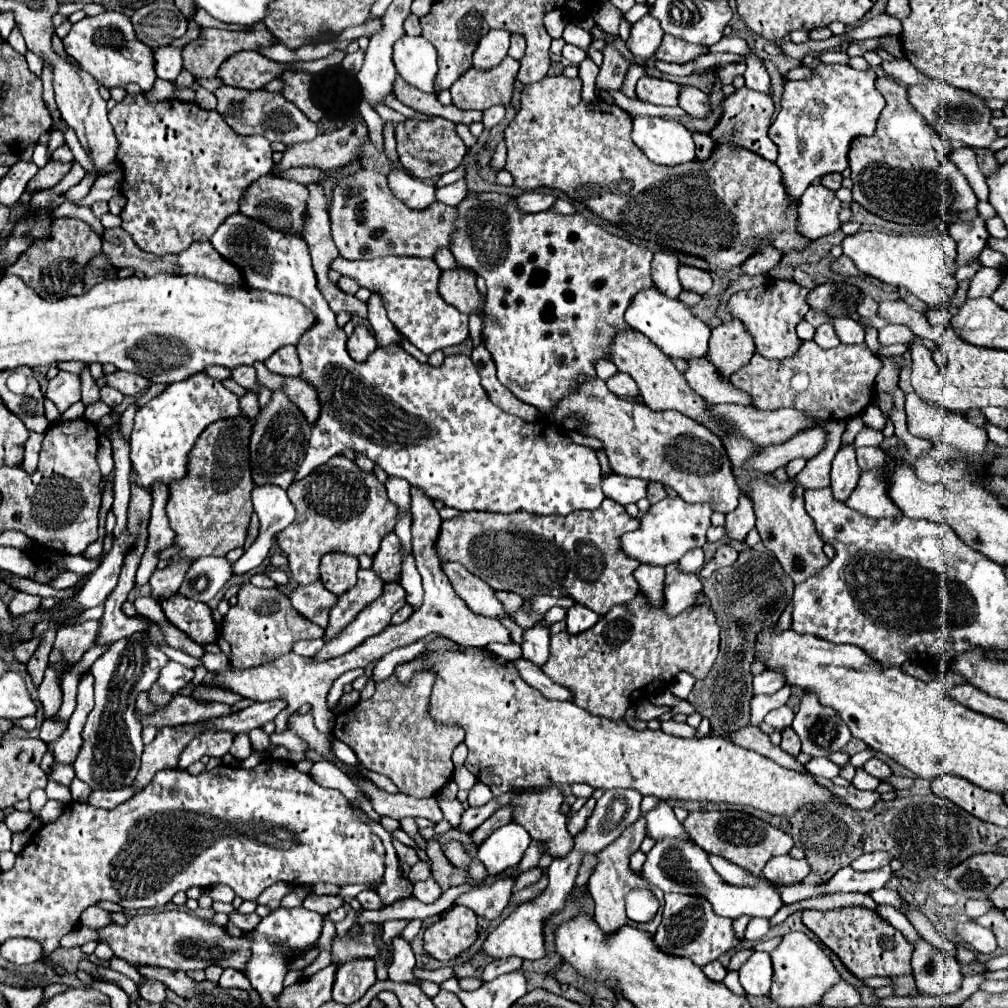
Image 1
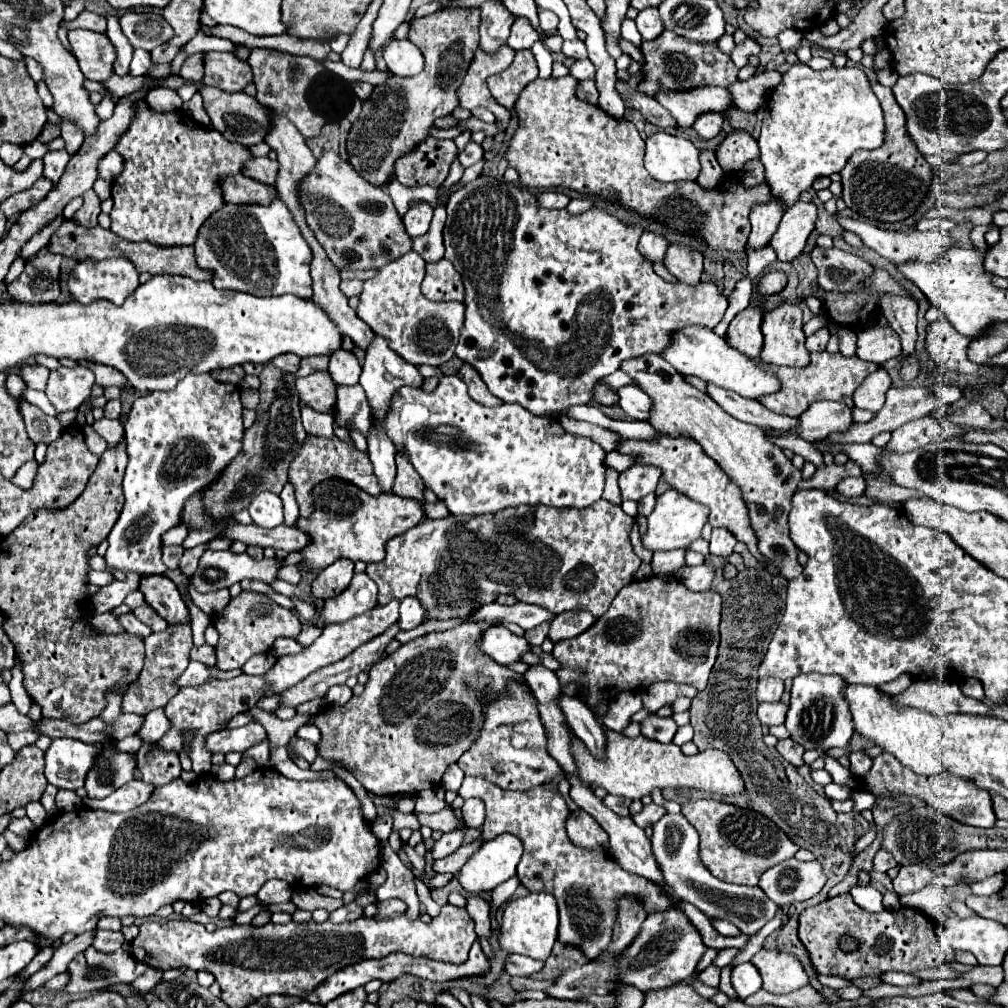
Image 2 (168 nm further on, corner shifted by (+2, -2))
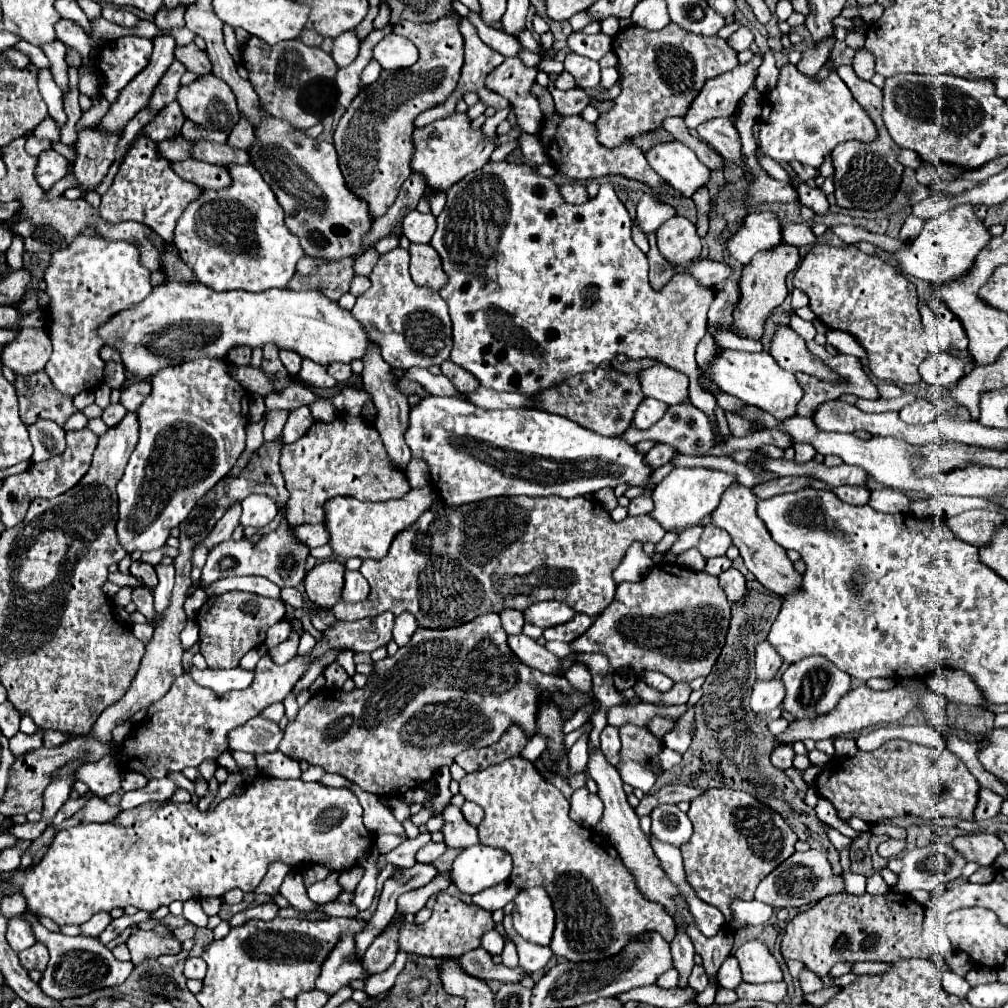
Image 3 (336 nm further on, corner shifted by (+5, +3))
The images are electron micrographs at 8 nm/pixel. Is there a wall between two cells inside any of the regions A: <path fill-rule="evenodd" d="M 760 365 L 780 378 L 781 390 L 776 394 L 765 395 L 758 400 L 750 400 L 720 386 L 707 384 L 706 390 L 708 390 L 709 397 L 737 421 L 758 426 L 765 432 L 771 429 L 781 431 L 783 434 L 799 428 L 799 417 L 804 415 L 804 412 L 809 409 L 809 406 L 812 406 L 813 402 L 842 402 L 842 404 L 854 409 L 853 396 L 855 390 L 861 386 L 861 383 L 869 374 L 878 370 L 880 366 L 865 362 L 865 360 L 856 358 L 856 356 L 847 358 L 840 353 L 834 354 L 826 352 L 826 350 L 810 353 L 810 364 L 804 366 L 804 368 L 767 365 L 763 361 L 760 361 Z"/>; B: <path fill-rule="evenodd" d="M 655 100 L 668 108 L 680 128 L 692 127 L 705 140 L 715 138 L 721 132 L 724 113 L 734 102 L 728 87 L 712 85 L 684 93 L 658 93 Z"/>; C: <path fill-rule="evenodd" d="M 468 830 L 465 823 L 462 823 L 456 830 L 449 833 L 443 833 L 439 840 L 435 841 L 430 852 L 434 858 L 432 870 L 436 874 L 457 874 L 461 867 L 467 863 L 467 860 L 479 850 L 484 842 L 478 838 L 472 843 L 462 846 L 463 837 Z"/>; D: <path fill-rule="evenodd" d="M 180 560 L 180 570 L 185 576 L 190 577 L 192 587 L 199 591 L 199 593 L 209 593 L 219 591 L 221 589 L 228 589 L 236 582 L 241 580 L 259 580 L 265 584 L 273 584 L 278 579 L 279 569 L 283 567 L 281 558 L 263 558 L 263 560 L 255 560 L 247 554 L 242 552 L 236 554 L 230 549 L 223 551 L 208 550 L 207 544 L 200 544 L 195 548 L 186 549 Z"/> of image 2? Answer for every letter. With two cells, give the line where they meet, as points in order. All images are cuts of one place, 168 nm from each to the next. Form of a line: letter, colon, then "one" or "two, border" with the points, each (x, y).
A: two, border (757, 401), (760, 401), (772, 411), (798, 417)
B: two, border (723, 115), (718, 112), (703, 113), (694, 122), (692, 127)
C: two, border (461, 844), (447, 856), (434, 860)
D: two, border (207, 548), (199, 559), (196, 570), (190, 577)

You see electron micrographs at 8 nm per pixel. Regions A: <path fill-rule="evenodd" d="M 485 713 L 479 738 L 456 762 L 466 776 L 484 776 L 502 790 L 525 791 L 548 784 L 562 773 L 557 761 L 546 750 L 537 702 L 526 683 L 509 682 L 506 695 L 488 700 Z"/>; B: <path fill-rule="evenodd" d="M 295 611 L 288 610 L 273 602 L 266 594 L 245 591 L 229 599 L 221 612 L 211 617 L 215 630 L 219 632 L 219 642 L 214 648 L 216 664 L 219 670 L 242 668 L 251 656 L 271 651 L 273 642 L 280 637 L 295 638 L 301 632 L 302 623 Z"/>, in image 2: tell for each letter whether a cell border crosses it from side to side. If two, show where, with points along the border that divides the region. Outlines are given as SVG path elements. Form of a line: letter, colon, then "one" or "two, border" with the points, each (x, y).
A: one
B: one

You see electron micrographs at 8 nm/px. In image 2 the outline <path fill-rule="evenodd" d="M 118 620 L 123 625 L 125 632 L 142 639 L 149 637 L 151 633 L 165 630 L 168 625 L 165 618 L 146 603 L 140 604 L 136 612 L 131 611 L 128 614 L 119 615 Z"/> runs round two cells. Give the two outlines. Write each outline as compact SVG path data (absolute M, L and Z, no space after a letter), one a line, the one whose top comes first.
M142 603L139 605L136 611L138 620L144 622L146 626L150 626L153 629L153 633L159 633L166 629L168 625L165 618L161 617L160 614L149 604Z
M135 611L119 615L118 620L121 622L121 625L123 625L125 632L128 632L130 635L137 635L140 638L145 639L153 633L153 629L150 628L150 626L146 626L144 622L138 620Z

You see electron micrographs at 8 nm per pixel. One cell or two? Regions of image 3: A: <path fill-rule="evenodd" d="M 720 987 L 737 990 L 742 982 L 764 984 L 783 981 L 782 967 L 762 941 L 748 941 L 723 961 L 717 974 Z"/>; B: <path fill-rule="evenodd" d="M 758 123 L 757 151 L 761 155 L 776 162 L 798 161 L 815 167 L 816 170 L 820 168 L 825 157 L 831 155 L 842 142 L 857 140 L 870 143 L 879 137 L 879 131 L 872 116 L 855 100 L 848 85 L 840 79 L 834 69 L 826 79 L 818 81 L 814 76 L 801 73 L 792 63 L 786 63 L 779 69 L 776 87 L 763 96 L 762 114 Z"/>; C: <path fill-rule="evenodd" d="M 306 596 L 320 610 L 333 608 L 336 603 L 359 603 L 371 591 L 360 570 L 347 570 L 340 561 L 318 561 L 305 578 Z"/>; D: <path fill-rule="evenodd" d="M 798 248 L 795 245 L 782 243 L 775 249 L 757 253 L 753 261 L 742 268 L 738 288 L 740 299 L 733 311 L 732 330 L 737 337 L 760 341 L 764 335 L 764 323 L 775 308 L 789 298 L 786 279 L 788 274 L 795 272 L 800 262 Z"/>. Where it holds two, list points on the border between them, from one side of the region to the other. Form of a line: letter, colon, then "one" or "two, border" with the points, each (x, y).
A: two, border (733, 953), (733, 957), (741, 969), (743, 981)
B: one
C: two, border (346, 569), (343, 574), (343, 586), (340, 594), (341, 601)
D: one

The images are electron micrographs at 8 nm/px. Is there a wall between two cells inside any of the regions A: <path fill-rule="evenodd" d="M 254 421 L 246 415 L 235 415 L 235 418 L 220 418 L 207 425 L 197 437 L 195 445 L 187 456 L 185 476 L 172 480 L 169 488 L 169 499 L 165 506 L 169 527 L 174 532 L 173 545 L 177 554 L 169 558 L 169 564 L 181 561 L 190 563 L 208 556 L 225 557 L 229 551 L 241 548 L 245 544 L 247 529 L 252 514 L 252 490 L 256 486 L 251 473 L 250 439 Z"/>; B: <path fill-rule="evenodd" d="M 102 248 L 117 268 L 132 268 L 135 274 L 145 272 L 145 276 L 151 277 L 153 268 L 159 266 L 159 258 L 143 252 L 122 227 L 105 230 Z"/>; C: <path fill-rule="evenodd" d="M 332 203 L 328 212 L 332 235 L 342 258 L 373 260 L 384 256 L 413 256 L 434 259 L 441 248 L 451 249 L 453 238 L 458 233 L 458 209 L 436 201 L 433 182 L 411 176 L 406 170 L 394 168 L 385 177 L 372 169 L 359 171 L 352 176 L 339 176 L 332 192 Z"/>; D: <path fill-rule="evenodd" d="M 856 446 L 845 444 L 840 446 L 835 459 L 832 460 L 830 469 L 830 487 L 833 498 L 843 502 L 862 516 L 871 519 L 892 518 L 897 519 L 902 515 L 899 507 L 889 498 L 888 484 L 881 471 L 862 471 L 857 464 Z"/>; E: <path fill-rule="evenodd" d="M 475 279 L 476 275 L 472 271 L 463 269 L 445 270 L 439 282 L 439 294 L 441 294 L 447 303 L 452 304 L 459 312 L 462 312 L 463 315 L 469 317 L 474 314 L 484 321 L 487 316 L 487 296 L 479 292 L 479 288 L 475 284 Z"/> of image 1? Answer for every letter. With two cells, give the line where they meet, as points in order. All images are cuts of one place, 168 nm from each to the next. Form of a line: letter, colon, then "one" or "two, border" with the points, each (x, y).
A: one
B: one
C: two, border (386, 176), (388, 187), (392, 193), (409, 207), (420, 209), (435, 201)
D: two, border (862, 471), (854, 489), (843, 502)
E: one

